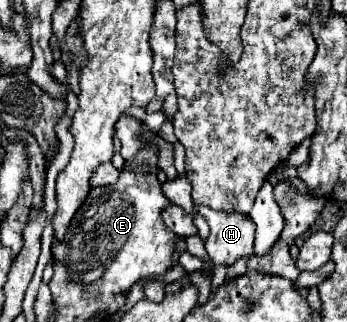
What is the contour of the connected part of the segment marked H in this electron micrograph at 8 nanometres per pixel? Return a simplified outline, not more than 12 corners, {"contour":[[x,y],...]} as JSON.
{"contour":[[198,212],[210,224],[204,246],[216,266],[254,254],[256,224],[248,214]]}

